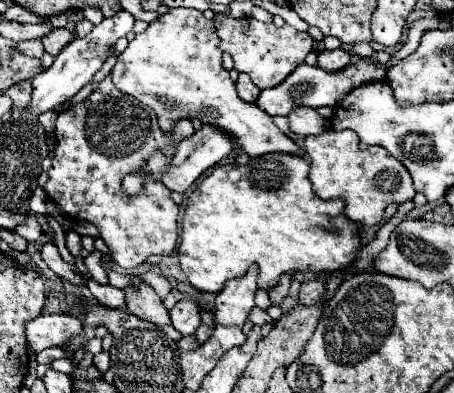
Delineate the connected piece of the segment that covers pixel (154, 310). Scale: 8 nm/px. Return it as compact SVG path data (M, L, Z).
M131 275L131 285L127 285L123 291L125 291L125 307L129 313L155 325L171 323L163 301L153 291L153 287L143 281L141 275Z

